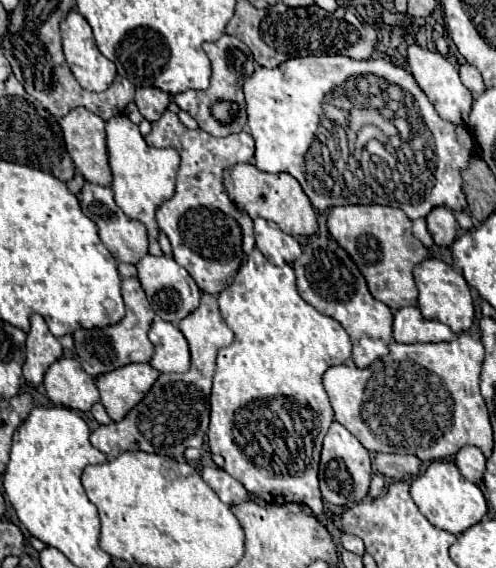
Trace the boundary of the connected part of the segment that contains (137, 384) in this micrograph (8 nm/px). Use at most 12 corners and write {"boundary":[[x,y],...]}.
{"boundary":[[129,363],[95,377],[101,405],[121,421],[159,371]]}

